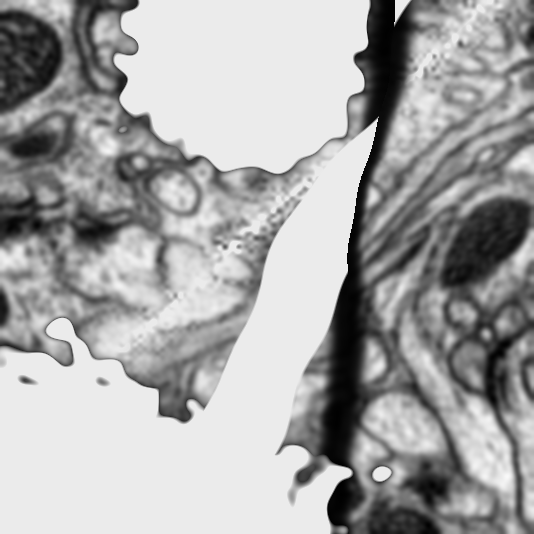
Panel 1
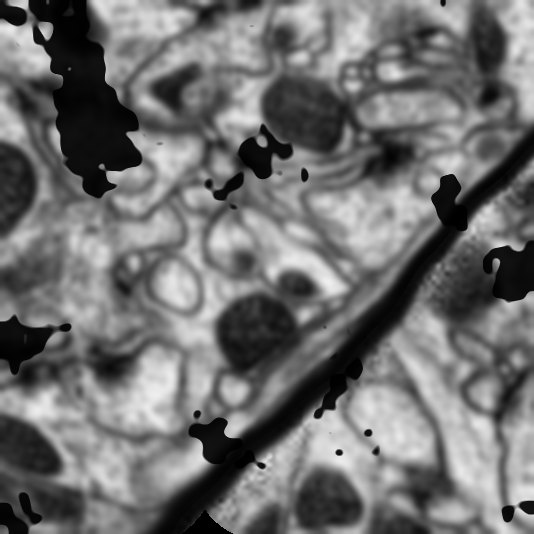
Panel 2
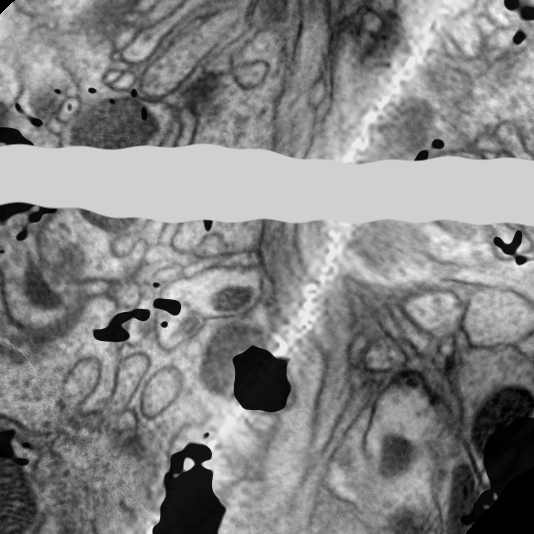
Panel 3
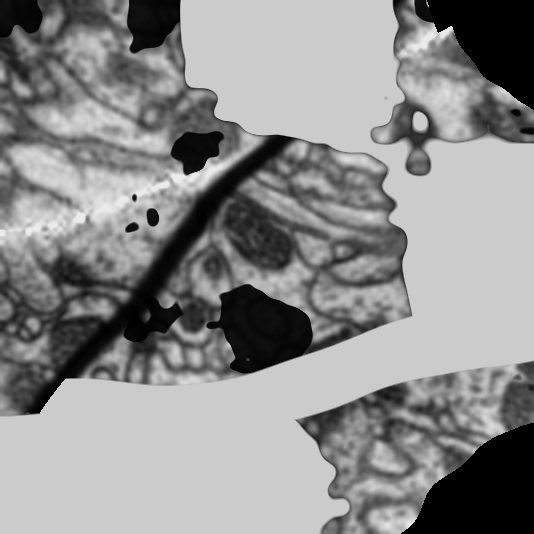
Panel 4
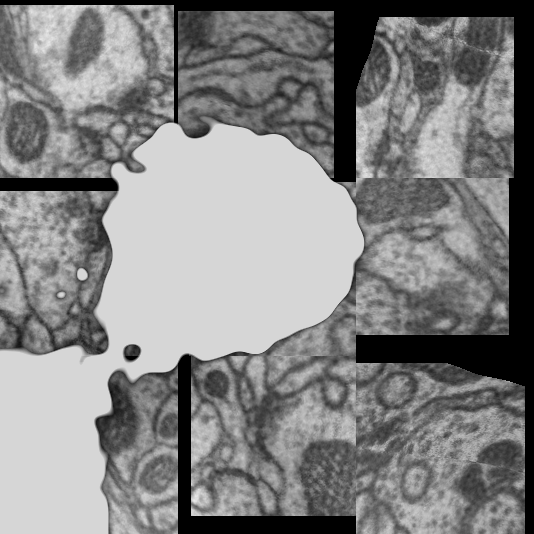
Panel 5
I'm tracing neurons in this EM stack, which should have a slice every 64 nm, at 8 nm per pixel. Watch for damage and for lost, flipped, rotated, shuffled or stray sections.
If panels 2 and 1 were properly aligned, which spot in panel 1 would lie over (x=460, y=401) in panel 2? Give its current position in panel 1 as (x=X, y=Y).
(x=450, y=380)

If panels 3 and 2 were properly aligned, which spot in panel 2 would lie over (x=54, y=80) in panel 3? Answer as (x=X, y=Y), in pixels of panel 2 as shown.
(x=313, y=25)

